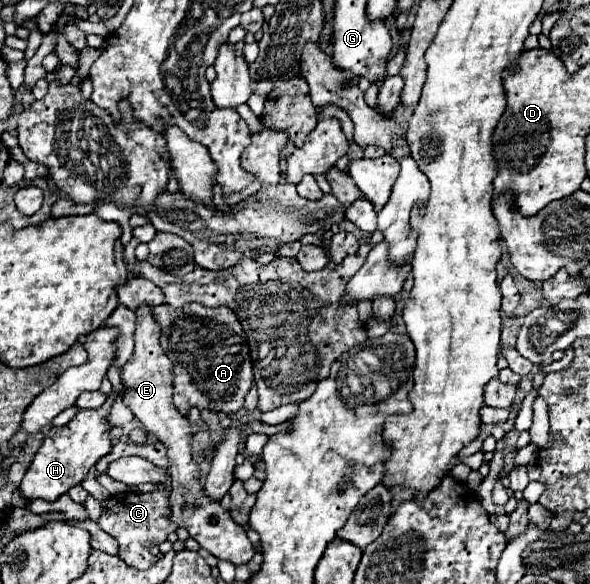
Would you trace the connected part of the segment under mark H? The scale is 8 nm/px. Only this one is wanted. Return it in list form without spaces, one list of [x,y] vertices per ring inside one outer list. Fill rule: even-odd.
[[[112,391],[104,405],[100,409],[86,409],[78,411],[78,415],[64,427],[52,429],[52,435],[44,437],[38,453],[32,459],[30,469],[26,471],[20,493],[26,499],[44,499],[44,501],[56,501],[60,495],[64,495],[70,487],[80,485],[82,479],[88,475],[88,471],[112,451],[112,439],[110,439],[110,409],[114,399],[118,397],[116,391]]]

